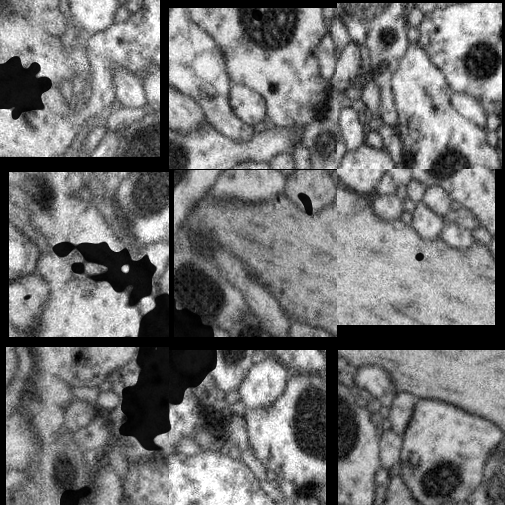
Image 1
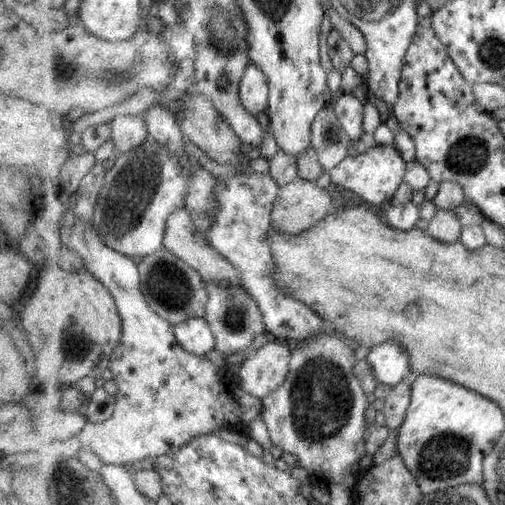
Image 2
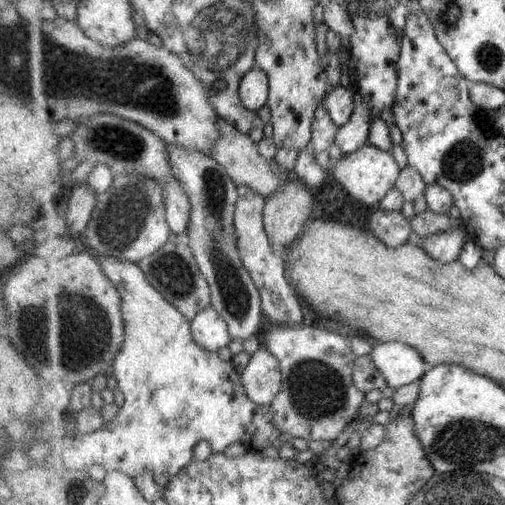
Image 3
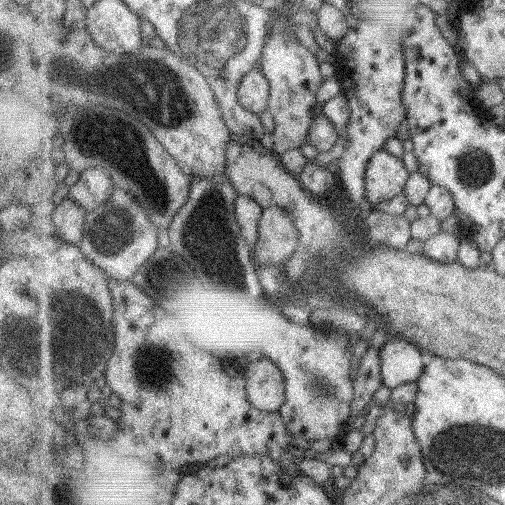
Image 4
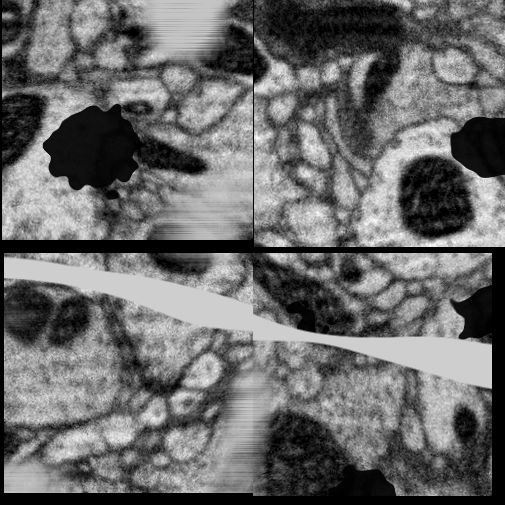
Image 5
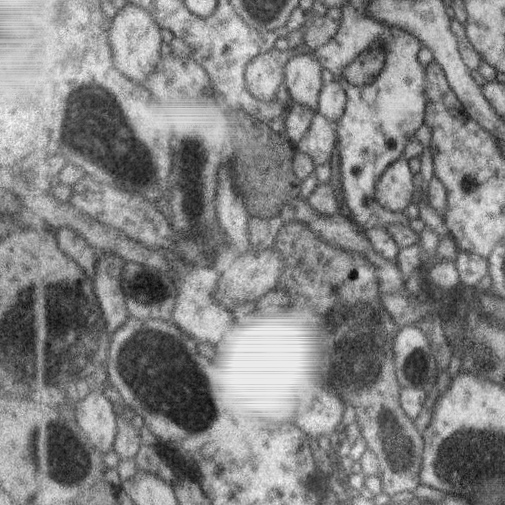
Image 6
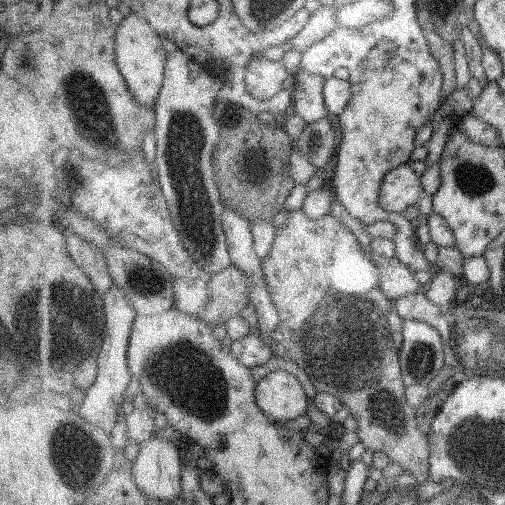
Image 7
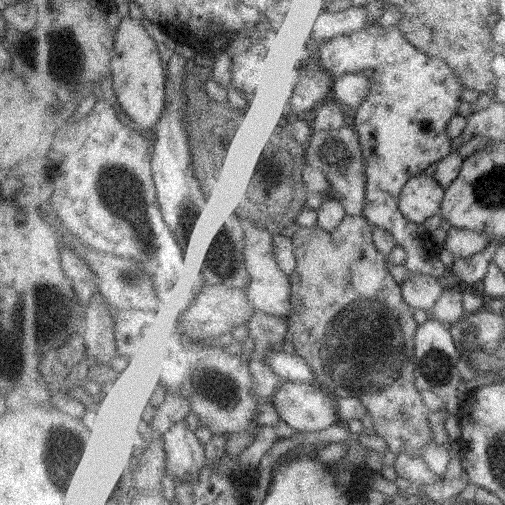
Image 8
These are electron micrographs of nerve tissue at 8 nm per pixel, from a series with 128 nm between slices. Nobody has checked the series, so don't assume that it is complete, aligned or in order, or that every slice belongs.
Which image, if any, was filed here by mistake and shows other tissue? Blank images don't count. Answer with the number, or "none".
5

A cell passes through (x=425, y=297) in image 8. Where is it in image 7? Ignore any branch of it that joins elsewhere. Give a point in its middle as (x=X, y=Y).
(x=398, y=280)

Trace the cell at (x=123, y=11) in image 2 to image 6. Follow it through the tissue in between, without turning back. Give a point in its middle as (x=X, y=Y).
(x=137, y=40)

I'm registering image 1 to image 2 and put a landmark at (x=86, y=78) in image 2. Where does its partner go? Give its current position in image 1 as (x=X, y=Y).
(x=75, y=69)

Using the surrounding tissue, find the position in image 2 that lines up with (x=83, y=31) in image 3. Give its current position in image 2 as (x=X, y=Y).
(x=93, y=30)

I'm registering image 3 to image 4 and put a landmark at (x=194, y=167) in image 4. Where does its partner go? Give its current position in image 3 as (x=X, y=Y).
(x=198, y=167)

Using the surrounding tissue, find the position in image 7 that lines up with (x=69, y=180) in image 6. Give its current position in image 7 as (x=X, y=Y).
(x=73, y=180)

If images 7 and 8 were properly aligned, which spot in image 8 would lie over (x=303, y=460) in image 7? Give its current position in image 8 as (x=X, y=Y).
(x=317, y=465)

